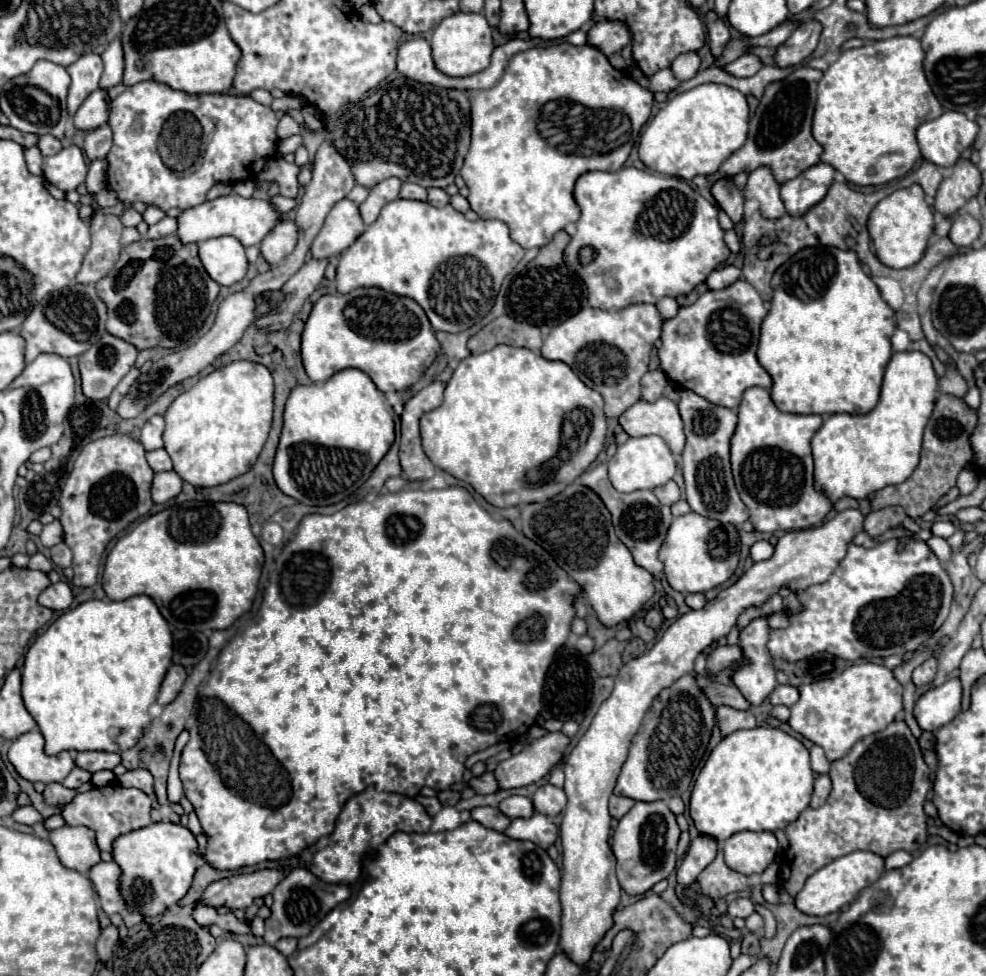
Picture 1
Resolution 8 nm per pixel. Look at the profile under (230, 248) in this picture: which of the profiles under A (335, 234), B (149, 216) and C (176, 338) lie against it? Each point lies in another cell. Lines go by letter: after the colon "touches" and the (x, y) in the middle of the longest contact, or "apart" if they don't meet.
A: apart
B: apart
C: touches (204, 267)

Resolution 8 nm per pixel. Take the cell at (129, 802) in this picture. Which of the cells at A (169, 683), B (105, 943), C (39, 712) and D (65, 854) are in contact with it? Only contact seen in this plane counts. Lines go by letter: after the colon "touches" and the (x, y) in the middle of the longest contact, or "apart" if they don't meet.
A: apart
B: apart
C: apart
D: touches (90, 830)

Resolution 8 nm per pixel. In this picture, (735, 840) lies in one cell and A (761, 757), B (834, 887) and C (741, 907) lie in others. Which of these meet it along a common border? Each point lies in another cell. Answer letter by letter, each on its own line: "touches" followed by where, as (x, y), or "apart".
A: touches (746, 830)
B: apart
C: apart

